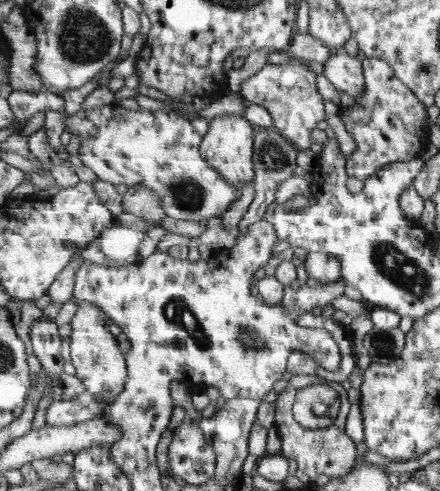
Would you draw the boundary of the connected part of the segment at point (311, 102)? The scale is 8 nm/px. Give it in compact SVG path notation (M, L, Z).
M291 57L283 64L265 64L253 77L241 85L241 95L247 102L264 107L273 119L276 129L299 151L309 150L313 145L311 131L322 127L327 119L326 101L319 92L317 73L301 58Z

